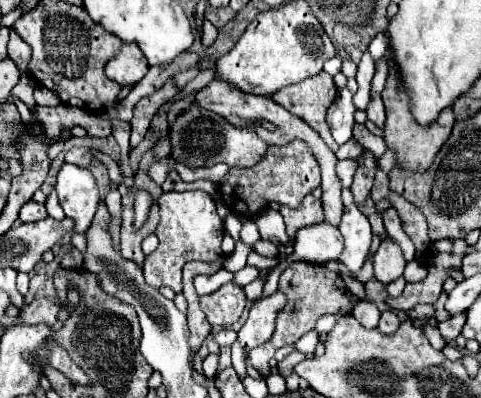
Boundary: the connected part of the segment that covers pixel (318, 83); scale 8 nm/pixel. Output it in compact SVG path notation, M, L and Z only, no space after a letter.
M321 71L319 75L305 79L303 83L295 83L289 85L281 91L277 91L273 95L273 99L283 105L289 113L293 113L295 117L303 119L305 123L309 123L311 129L315 129L321 139L327 143L329 149L337 149L337 143L333 141L331 133L329 133L329 125L325 121L327 109L331 107L331 103L335 101L337 95L337 87L333 82L333 77L325 71Z

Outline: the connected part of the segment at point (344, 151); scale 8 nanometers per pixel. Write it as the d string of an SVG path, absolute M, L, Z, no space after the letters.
M351 139L351 141L347 141L345 145L339 147L337 157L339 159L357 159L361 155L361 151L363 151L363 147L359 145L359 141L357 139Z

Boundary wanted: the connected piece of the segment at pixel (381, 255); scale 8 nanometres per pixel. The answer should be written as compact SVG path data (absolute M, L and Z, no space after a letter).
M381 241L377 253L373 255L373 271L375 279L381 283L391 283L403 275L405 259L401 247L395 241Z

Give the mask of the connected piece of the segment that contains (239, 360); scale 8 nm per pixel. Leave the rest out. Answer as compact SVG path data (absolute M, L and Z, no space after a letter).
M236 340L231 346L231 359L232 366L238 373L239 378L242 380L247 374L247 370L245 365L244 349L241 347L238 340Z

